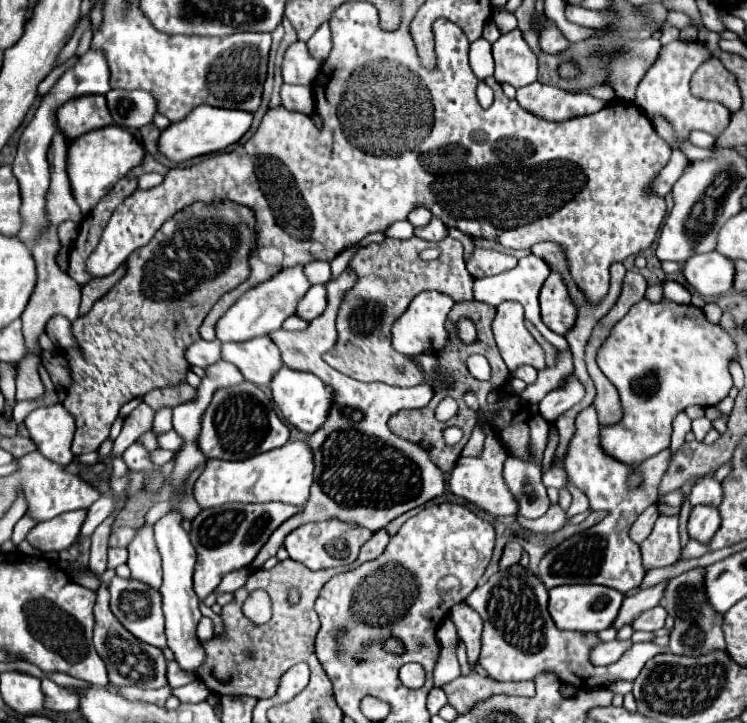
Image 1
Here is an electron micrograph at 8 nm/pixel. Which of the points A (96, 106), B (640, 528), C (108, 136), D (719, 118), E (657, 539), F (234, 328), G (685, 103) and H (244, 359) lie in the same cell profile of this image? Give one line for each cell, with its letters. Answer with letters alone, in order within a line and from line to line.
A
B
C
D G
E
F
H

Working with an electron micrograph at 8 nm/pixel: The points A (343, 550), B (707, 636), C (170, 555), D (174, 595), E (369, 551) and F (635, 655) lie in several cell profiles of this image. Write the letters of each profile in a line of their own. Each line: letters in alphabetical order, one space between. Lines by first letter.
A
B
C D
E
F

